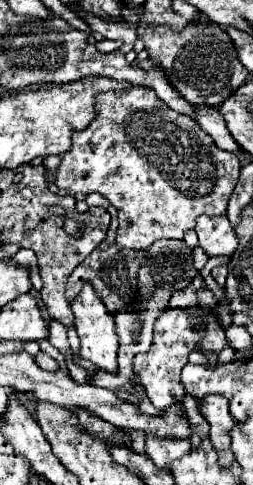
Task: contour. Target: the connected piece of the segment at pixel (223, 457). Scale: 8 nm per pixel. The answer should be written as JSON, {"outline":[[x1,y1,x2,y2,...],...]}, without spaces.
{"outline":[[207,395,201,403,201,415,207,419,211,425,209,437,213,447,219,453,219,465,229,467,233,461,233,451,231,451,231,439,229,431,235,425,233,415,229,413,229,403,223,395]]}

